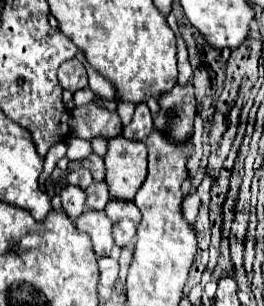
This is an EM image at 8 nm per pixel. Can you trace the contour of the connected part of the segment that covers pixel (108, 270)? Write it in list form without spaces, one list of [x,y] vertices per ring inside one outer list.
[[[99,257],[99,273],[101,273],[101,285],[113,287],[115,281],[117,281],[117,273],[119,273],[117,259],[113,259],[113,257]]]

